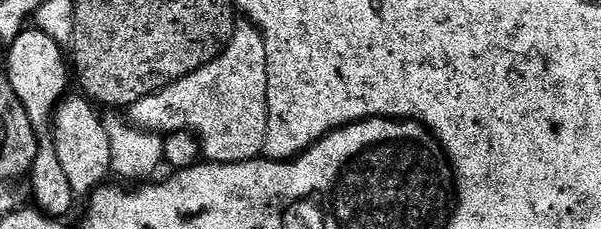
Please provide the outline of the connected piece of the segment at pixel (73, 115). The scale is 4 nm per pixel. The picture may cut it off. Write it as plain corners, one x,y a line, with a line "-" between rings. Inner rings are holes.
69,94
56,108
52,140
58,153
58,161
62,161
62,170
70,181
73,196
88,197
107,180
104,178
109,178
112,170
110,137
104,128
102,115
96,112
99,110
87,98
75,94

